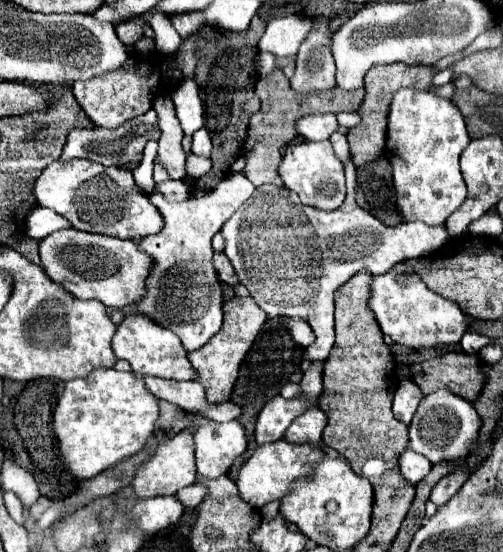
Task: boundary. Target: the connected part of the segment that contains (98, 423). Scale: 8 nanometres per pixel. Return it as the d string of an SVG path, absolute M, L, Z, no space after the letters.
M96 368L86 378L66 382L64 394L54 410L54 432L64 464L72 474L94 478L142 452L156 432L158 418L158 398L148 392L142 376Z

